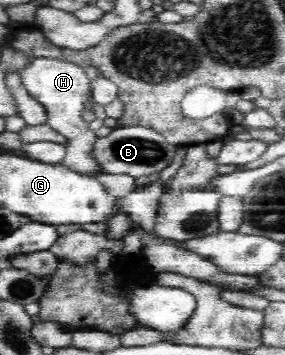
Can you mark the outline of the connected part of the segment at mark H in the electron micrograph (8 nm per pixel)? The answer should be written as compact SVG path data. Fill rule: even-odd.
M36 59L20 76L21 82L30 93L44 103L48 111L48 124L66 140L66 156L62 164L83 175L104 176L108 171L97 156L98 135L93 132L80 113L94 100L90 76L84 66L68 60Z

